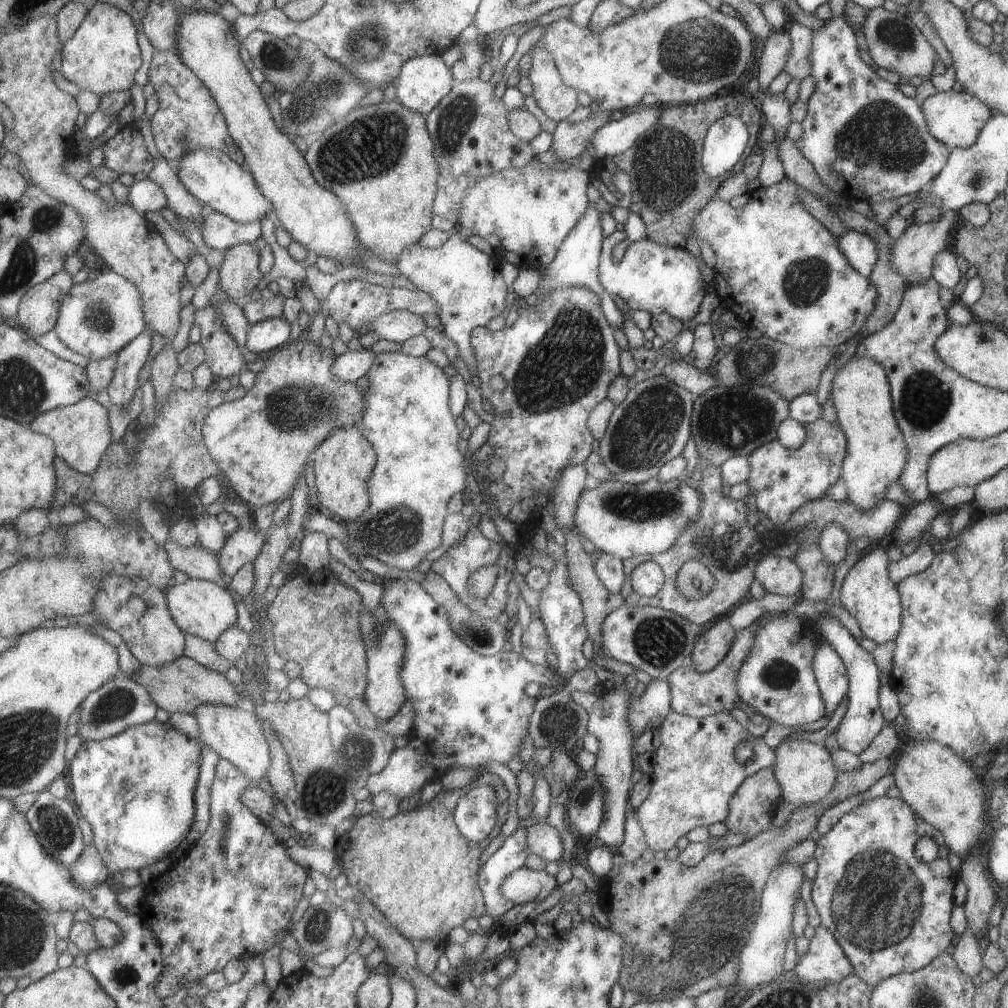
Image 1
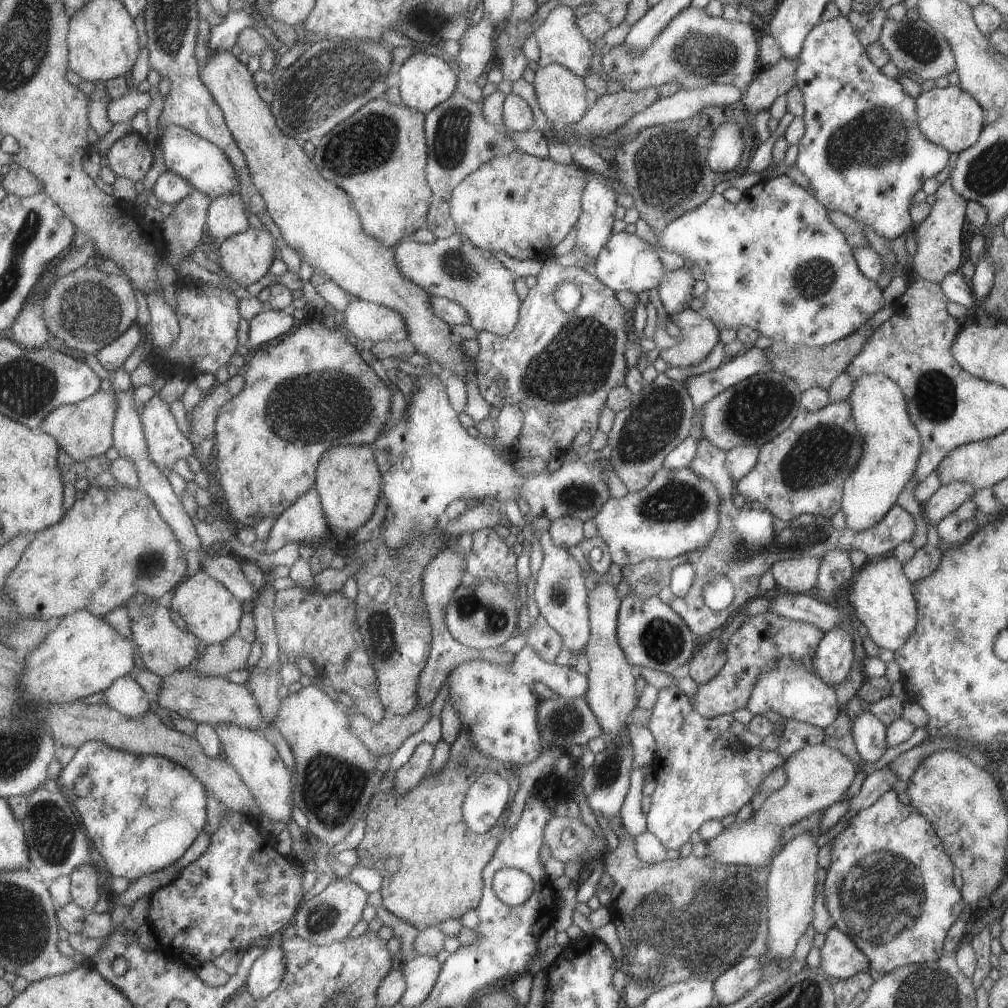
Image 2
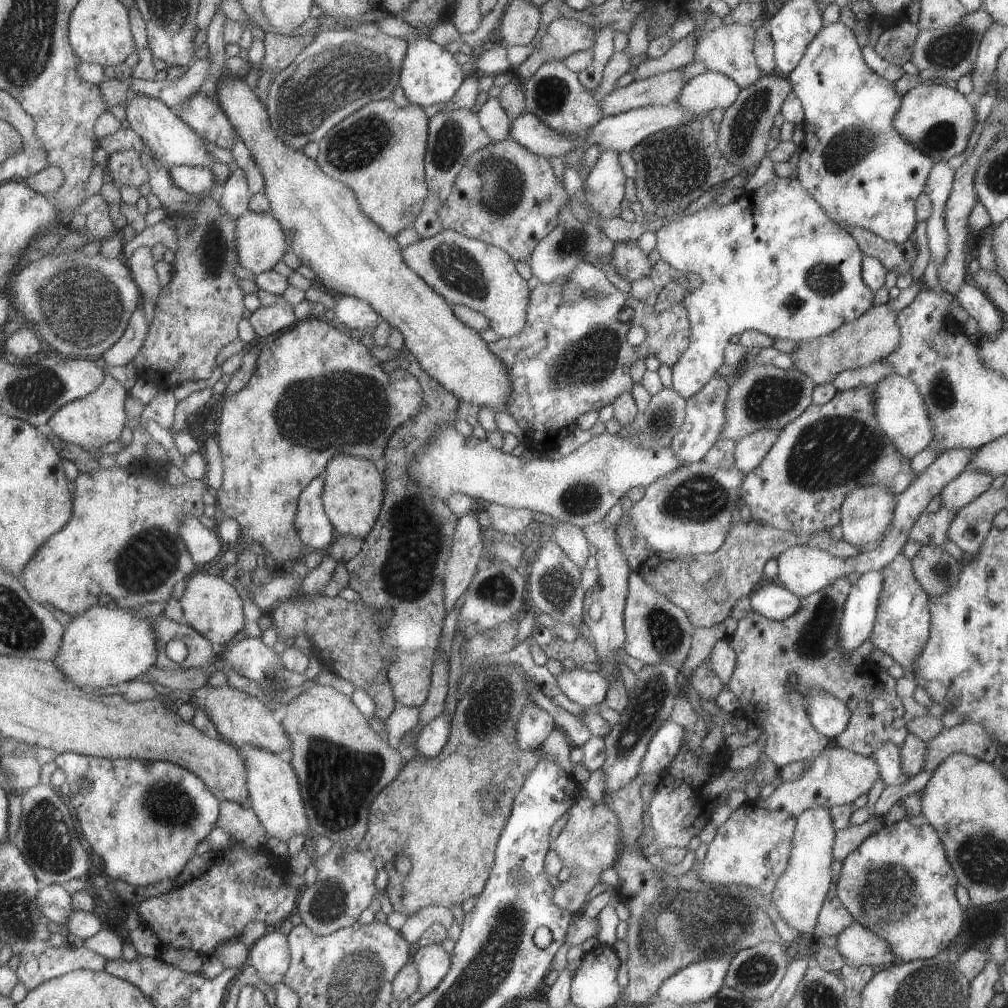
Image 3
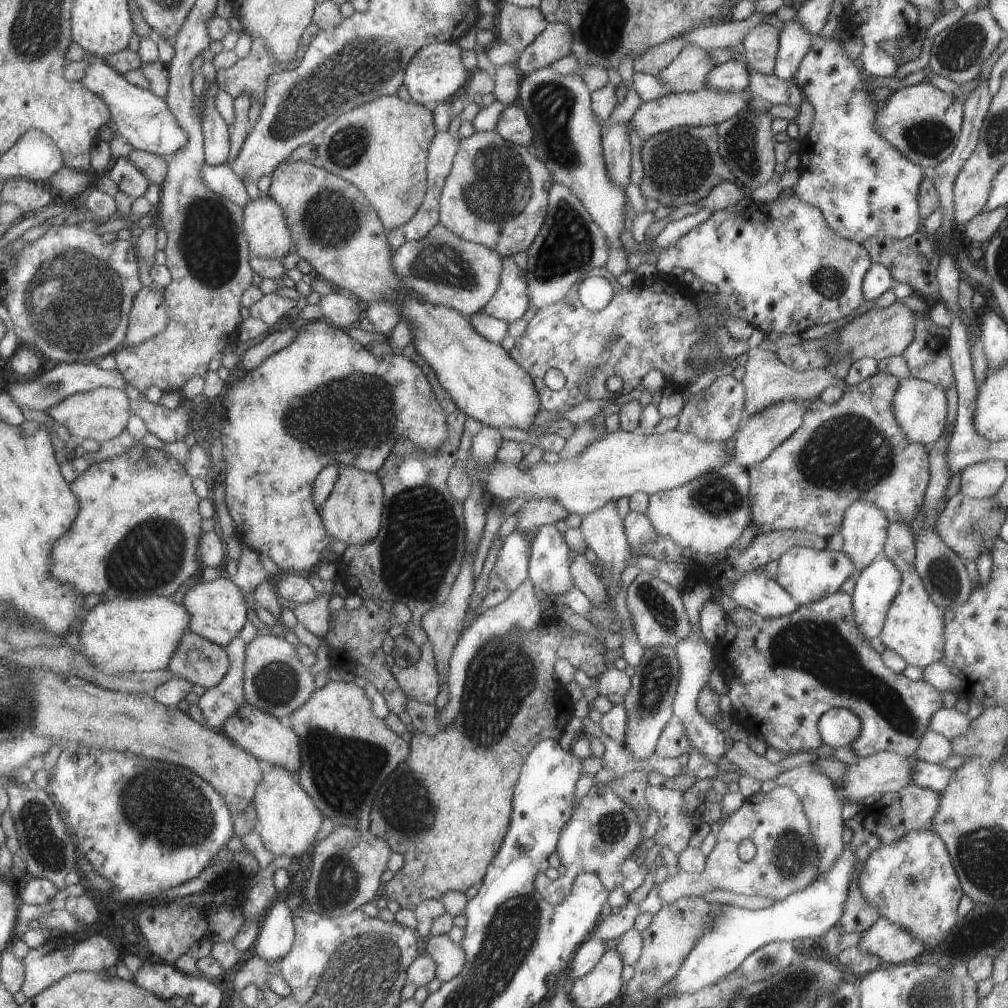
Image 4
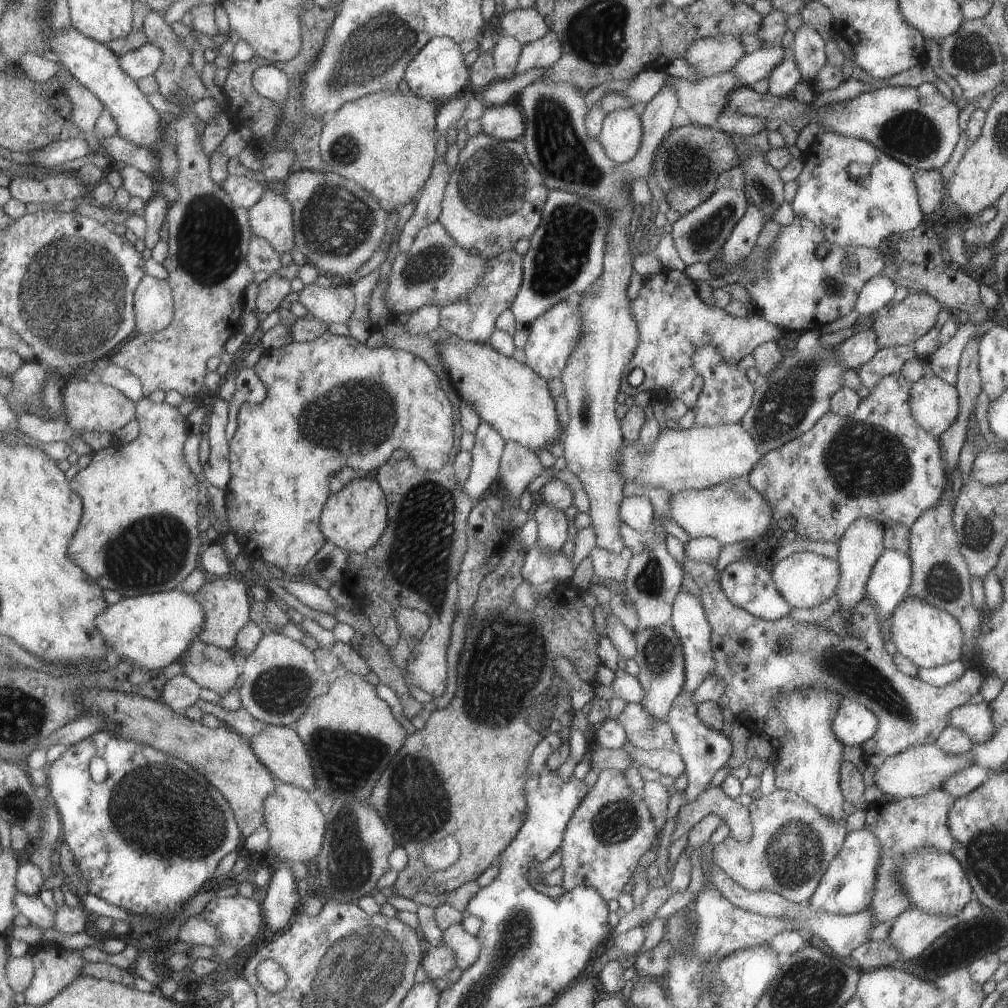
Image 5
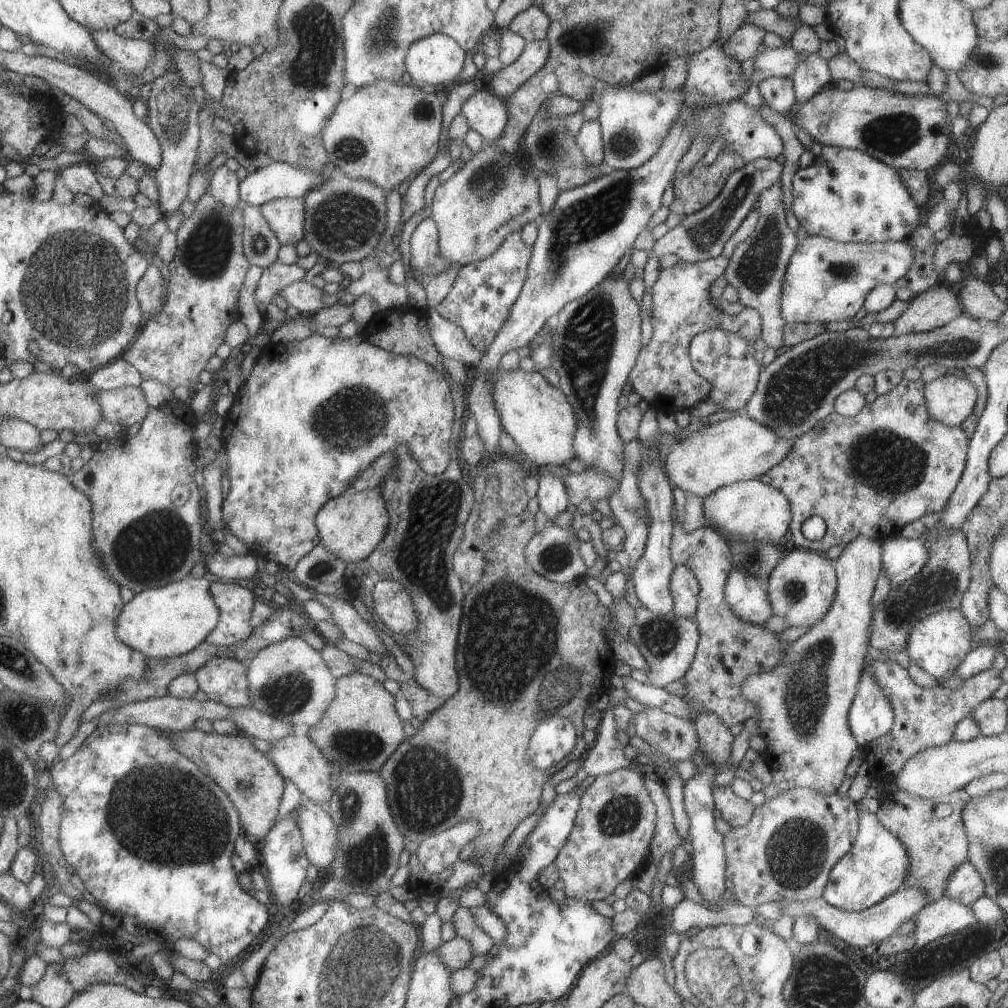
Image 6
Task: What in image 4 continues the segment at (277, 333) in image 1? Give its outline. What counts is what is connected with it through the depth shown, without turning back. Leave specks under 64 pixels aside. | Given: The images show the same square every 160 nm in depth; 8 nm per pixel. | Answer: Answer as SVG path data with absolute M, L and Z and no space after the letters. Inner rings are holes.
M273 292L271 294L262 295L261 298L249 307L250 317L261 320L269 326L270 330L277 329L276 322L280 318L287 317L287 311L295 307L296 302L289 298L282 298Z

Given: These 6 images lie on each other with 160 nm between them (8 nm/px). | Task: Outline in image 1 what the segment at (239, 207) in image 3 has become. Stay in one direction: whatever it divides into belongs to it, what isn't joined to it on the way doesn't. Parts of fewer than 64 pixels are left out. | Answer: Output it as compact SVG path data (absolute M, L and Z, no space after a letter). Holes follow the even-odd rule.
M219 212L207 213L202 227L203 242L208 248L223 250L240 243L254 243L261 237L260 222L237 224Z

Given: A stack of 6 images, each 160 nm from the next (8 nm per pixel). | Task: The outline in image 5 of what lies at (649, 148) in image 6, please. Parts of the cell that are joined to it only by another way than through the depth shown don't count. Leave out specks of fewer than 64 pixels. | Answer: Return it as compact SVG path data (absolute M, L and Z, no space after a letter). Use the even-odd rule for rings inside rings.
M630 106L605 114L597 140L608 159L621 164L635 158L641 146L641 136L640 115Z

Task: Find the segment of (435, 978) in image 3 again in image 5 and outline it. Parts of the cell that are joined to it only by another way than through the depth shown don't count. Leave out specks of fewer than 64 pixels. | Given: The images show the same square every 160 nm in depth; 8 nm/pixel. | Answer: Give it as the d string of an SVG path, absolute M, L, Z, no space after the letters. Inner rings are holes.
M453 922L441 938L441 945L453 950L455 967L465 971L480 955L479 940L474 935L465 932L461 923Z

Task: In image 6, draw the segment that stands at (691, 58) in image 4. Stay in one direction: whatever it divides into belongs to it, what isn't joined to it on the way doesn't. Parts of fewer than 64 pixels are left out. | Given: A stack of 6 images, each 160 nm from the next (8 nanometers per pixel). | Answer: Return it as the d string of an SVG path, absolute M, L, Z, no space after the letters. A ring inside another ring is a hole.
M743 23L723 42L723 50L729 58L735 58L742 63L757 54L764 34L763 28Z

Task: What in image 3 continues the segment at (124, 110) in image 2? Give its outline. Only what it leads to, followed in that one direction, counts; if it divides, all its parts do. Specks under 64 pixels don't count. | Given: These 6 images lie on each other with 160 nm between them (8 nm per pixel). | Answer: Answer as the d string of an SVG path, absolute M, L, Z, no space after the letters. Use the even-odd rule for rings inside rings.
M193 58L187 70L177 80L143 80L133 79L128 84L128 92L133 95L143 95L162 102L167 108L174 110L196 94L200 86L209 76L210 58Z

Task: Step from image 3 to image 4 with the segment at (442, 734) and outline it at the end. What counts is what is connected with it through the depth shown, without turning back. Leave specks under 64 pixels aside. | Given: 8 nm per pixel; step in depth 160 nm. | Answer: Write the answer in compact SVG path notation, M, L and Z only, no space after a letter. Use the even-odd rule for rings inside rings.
M527 578L523 580L523 584L519 584L519 588L514 592L509 593L506 601L497 604L497 606L485 610L485 612L479 614L475 620L473 620L470 627L463 630L463 634L459 636L458 642L455 644L448 664L448 676L447 676L447 704L439 712L437 716L438 730L443 730L445 726L451 724L451 720L457 716L457 710L459 709L459 702L461 702L461 694L463 693L463 684L465 683L465 676L467 675L467 668L469 668L469 662L473 660L473 656L477 654L477 650L489 642L491 638L499 638L499 636L507 636L513 628L517 630L531 630L536 628L541 620L541 614L544 611L543 604L538 601L533 593L533 584L531 580Z

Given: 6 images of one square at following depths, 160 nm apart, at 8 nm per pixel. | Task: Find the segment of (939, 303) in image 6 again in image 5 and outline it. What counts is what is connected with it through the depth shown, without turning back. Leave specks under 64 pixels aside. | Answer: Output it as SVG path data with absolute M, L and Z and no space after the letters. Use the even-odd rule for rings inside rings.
M910 292L899 304L876 312L871 330L877 332L879 349L913 344L935 324L943 306L925 292Z

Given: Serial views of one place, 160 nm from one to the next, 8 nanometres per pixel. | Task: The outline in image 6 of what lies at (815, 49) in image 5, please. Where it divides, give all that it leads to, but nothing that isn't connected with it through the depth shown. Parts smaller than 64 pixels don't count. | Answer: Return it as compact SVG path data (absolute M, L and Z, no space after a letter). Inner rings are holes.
M797 52L797 66L790 80L795 104L803 104L831 80L827 62L819 56L819 52Z

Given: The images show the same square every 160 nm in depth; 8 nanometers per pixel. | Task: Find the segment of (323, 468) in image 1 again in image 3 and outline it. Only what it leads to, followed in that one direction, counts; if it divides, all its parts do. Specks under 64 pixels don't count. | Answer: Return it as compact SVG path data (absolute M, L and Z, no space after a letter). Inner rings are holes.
M338 454L326 462L322 475L322 507L333 525L335 534L363 539L378 517L384 495L384 482L373 461Z

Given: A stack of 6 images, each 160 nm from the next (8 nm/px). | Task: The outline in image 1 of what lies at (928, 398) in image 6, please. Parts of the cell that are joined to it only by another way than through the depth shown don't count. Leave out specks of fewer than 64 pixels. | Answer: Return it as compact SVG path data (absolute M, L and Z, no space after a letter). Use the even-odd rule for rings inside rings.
M855 353L837 368L829 394L836 420L847 438L847 452L840 473L847 488L847 500L857 510L869 512L869 508L875 508L874 504L885 500L885 488L897 483L907 462L907 444L893 414L885 372L875 360L861 358Z

